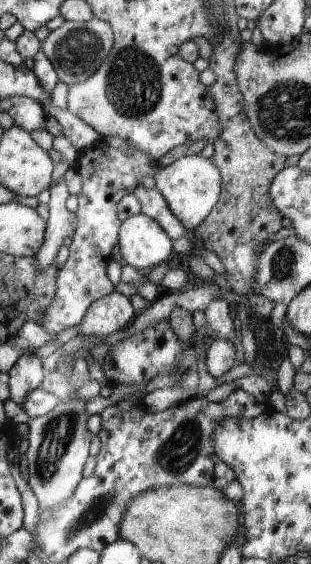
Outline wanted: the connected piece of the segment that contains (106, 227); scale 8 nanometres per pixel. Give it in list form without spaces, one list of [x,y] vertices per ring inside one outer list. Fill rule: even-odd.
[[[101,139],[92,147],[88,146],[88,149],[78,152],[75,168],[81,175],[82,186],[77,194],[77,226],[69,246],[68,259],[56,276],[58,291],[54,302],[51,303],[47,314],[37,321],[55,336],[69,327],[78,326],[86,317],[91,303],[114,291],[114,285],[106,275],[106,265],[110,261],[112,247],[116,245],[116,239],[119,239],[121,225],[118,205],[124,195],[134,193],[138,189],[138,181],[142,177],[154,177],[163,167],[143,151],[130,145],[128,148],[129,151],[125,155],[117,149],[110,148],[108,143]]]

